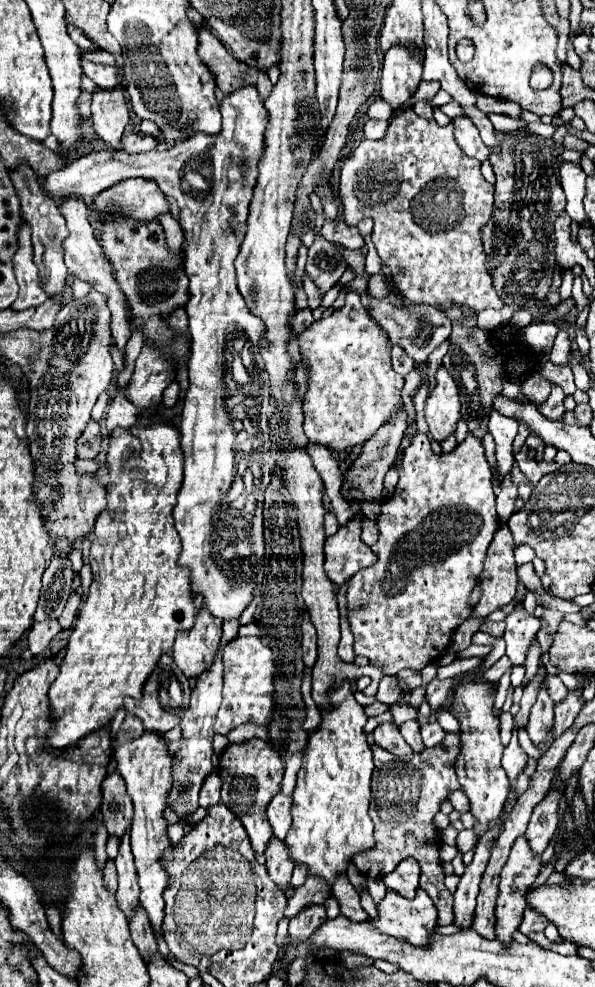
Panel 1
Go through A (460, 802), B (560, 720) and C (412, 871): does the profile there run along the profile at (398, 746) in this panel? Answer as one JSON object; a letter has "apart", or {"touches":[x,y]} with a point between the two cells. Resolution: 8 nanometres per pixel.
{"A":"apart","B":"apart","C":"apart"}

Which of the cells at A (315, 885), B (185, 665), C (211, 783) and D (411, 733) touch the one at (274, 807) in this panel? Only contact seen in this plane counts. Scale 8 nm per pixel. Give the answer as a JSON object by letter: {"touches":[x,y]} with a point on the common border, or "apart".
{"A":"apart","B":"apart","C":"apart","D":"apart"}

